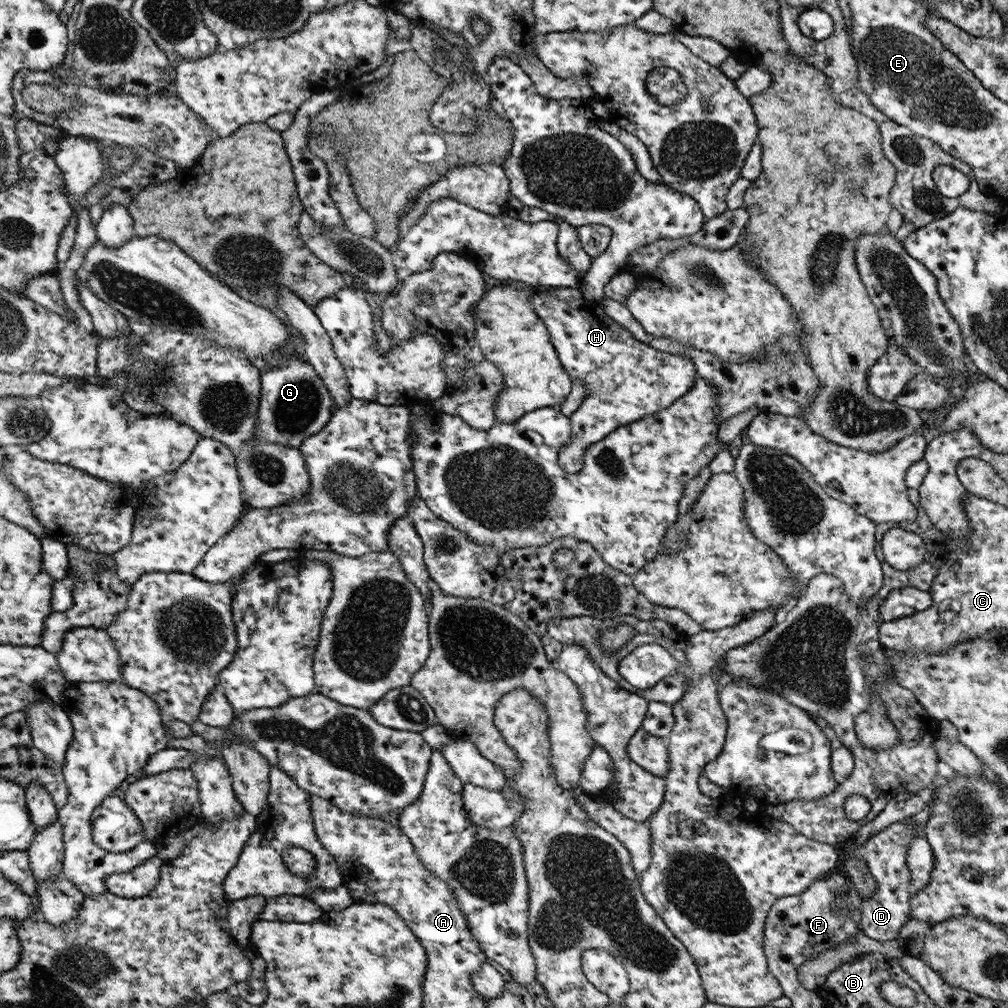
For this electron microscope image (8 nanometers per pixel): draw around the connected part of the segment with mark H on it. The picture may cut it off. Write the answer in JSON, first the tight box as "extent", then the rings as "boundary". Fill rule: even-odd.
{"extent":[533,291,698,473],"boundary":[[[539,291],[533,296],[533,306],[549,329],[565,371],[573,380],[584,380],[587,388],[581,405],[570,416],[571,441],[560,452],[560,464],[569,473],[584,467],[586,447],[617,428],[670,407],[692,390],[698,374],[689,356],[644,346],[608,315],[592,310],[590,303],[582,296],[557,298]]]}

